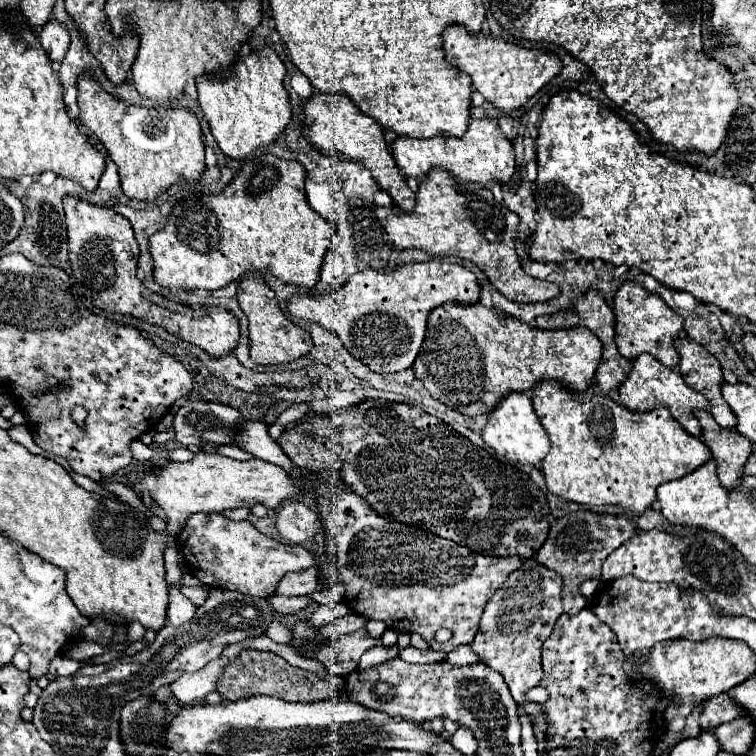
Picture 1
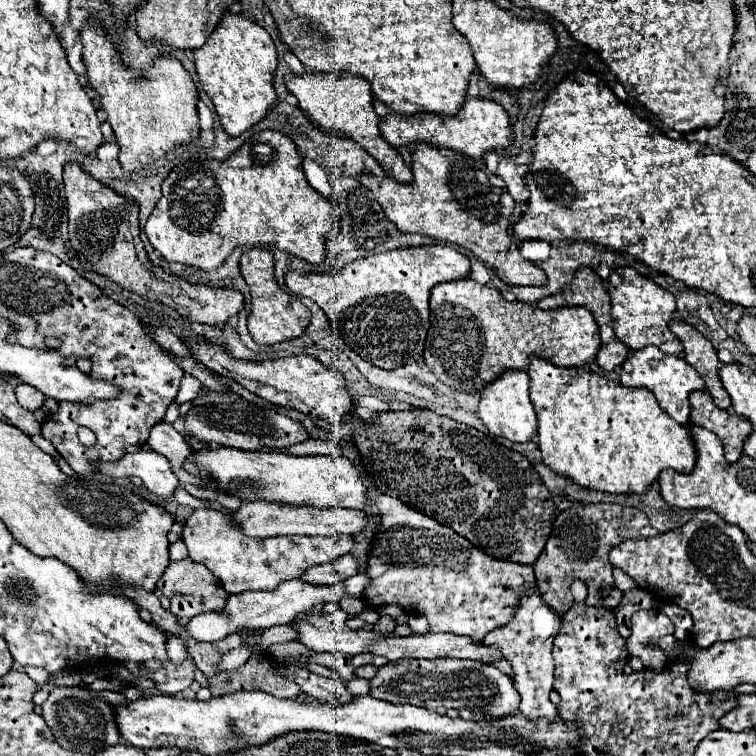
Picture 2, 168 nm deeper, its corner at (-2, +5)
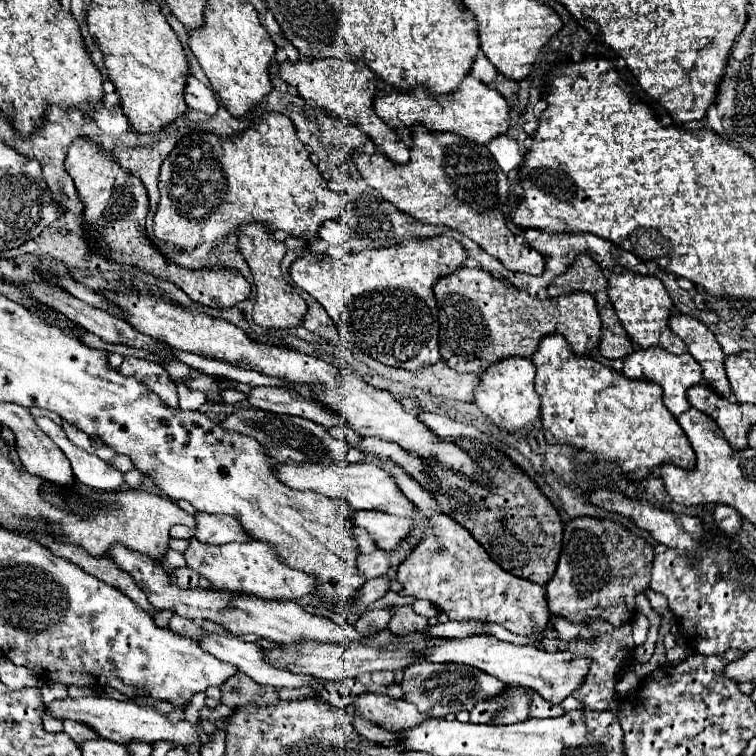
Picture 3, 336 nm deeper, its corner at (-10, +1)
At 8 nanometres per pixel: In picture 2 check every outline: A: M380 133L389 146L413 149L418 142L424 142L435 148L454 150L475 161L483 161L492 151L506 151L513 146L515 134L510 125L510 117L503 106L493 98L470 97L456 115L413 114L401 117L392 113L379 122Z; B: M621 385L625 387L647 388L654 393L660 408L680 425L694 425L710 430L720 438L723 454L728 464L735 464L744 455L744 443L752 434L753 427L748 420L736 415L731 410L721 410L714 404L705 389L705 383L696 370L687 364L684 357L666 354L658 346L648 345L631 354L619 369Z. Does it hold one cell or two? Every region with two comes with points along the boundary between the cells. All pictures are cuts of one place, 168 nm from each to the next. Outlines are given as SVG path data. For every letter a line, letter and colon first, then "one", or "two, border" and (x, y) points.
A: one
B: two, border (705, 390), (694, 390), (688, 397), (690, 423)

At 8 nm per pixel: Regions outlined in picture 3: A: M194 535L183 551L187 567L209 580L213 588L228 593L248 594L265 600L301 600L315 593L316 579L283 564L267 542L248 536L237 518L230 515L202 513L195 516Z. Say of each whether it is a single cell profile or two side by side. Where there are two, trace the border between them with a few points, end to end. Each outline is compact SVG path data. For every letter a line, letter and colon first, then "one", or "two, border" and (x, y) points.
A: two, border (191, 539), (194, 538), (213, 545), (219, 545), (228, 541), (252, 539)

